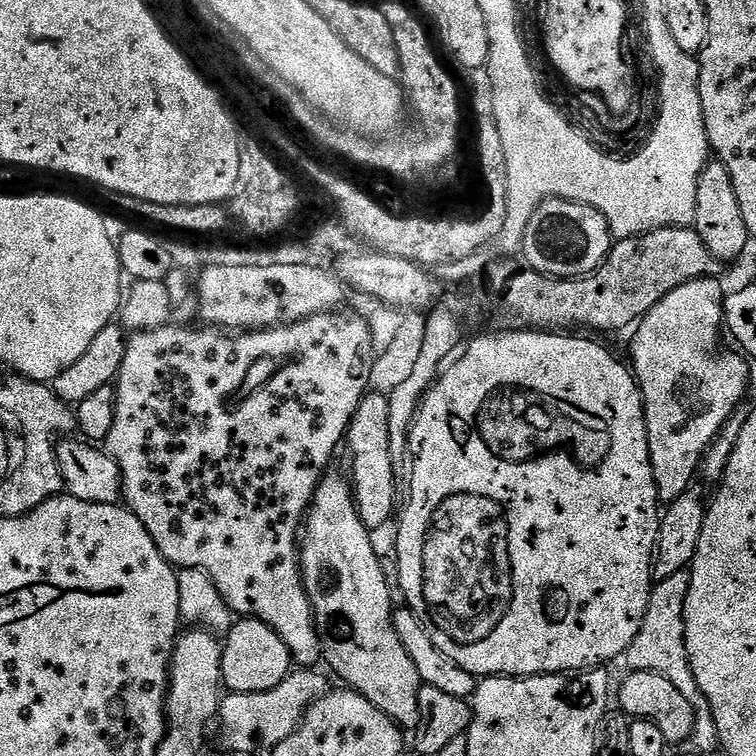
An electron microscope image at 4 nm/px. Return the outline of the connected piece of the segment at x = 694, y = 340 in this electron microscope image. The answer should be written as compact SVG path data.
M699 277L676 287L640 318L634 328L636 333L632 336L630 367L644 399L650 466L654 470L654 482L658 486L661 505L664 506L674 503L683 492L689 491L693 485L692 479L701 471L708 449L724 428L724 423L735 415L736 406L748 390L749 361L739 351L727 352L720 348L726 294L716 278Z

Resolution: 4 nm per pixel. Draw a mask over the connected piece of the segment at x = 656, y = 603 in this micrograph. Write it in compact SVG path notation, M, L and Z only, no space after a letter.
M685 570L676 574L670 574L665 580L656 580L652 589L652 597L646 606L646 614L642 618L642 626L630 642L626 653L628 668L638 672L657 672L662 678L670 678L678 690L686 697L686 702L694 710L694 730L691 743L696 743L704 752L717 751L720 739L718 738L718 726L714 726L712 707L702 694L702 686L694 678L694 670L690 670L690 658L686 654L686 634L684 633L684 607L686 606L686 594L690 590L691 571Z

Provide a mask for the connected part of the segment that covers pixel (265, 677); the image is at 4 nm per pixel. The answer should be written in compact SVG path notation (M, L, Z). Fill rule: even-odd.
M240 618L227 629L228 641L225 639L222 644L220 654L220 674L222 684L228 692L265 692L274 686L278 686L278 682L282 682L287 678L288 673L293 671L294 661L290 650L286 646L286 642L282 642L282 638L278 638L275 630L269 624L262 623L261 620L255 618Z

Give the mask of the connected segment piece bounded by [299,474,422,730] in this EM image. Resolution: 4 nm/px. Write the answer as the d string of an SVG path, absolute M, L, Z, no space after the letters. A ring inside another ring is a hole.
M325 475L316 487L316 492L312 496L312 505L308 508L306 523L302 528L302 539L300 545L300 573L304 579L304 589L312 603L312 614L316 617L316 629L320 632L320 642L322 645L322 656L328 664L344 679L343 683L347 687L361 692L370 702L374 702L374 706L378 706L378 710L382 710L389 718L395 720L401 729L414 730L418 724L418 694L422 687L422 681L418 670L414 666L414 662L410 662L410 654L406 654L406 646L402 646L402 642L398 638L398 634L392 625L392 614L394 611L394 603L392 604L393 589L386 582L386 574L384 573L384 565L382 556L376 553L376 548L372 545L370 530L362 522L362 518L356 509L356 501L352 495L352 489L349 481L344 480L340 476Z

